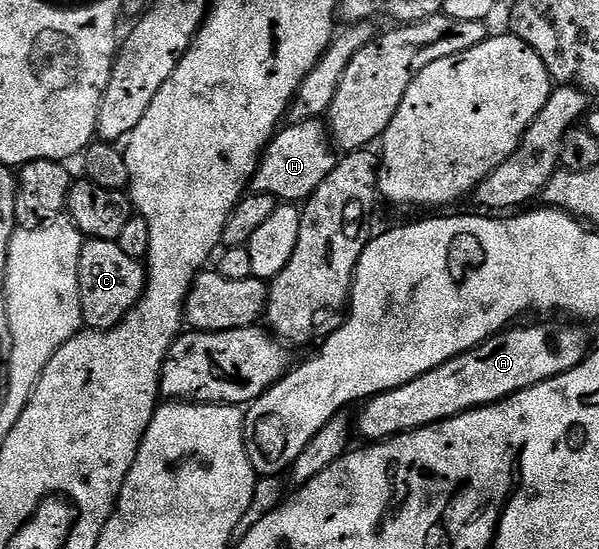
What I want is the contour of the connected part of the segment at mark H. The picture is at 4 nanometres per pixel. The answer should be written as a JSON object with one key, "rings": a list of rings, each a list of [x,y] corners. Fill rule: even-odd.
{"rings":[[[323,119],[289,123],[281,127],[260,157],[260,165],[252,176],[253,193],[275,196],[280,202],[304,202],[326,182],[338,159],[337,149]],[[288,127],[288,128],[287,128]]]}

